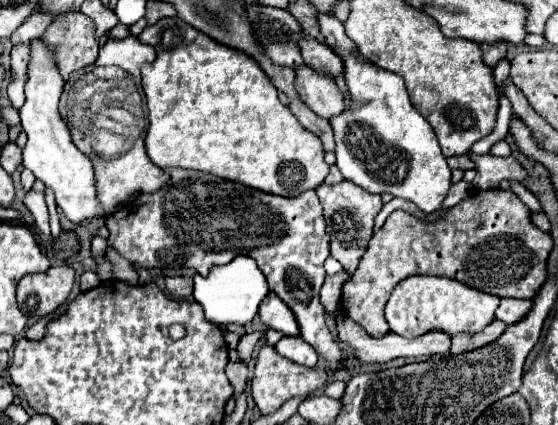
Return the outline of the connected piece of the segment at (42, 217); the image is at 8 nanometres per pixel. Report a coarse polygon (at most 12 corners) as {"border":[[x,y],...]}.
{"border":[[28,192],[24,200],[42,234],[50,236],[44,194]]}

